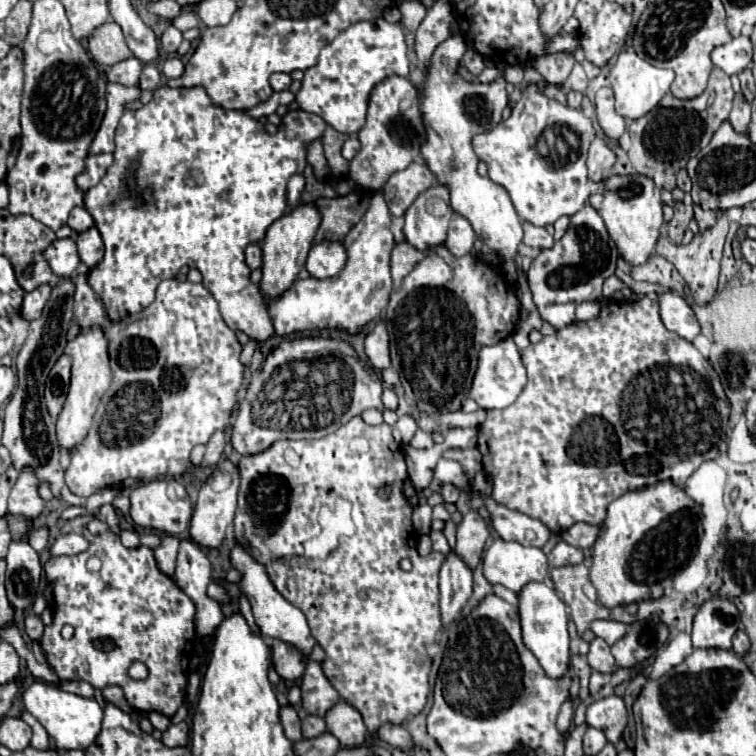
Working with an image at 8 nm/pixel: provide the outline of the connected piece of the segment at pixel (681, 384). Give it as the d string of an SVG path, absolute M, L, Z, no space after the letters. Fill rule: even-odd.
M643 295L641 299L629 301L629 303L605 303L603 309L601 309L601 313L599 313L599 317L595 317L595 319L591 319L591 321L577 321L577 323L571 323L571 325L559 329L557 333L543 337L539 343L529 345L527 349L523 349L523 351L521 351L521 359L523 359L523 365L525 365L525 369L527 369L529 381L527 381L527 385L523 387L521 395L517 397L517 401L515 401L513 405L505 407L505 409L499 409L499 411L487 411L485 423L479 427L479 437L481 437L481 439L479 439L479 451L483 453L483 469L485 469L485 473L493 479L493 499L495 499L497 503L509 507L509 509L515 509L515 511L521 511L521 513L525 513L525 515L529 515L529 517L533 517L533 519L539 519L539 521L541 521L543 525L547 525L549 531L553 531L555 535L561 535L561 533L567 531L573 523L581 523L581 521L583 521L583 523L589 523L589 525L601 527L601 525L603 525L603 519L605 519L605 513L607 513L607 505L609 505L613 499L617 499L619 495L623 495L625 491L629 491L629 489L639 489L639 487L643 487L645 483L651 485L651 483L657 483L657 481L663 481L663 479L673 479L675 483L679 483L679 485L683 487L685 481L687 481L687 477L689 477L703 461L717 457L717 445L719 445L719 441L721 441L721 437L723 437L723 421L729 421L729 401L727 401L725 391L723 391L723 387L721 387L719 375L717 375L717 371L711 367L711 363L709 363L687 339L683 339L683 337L679 337L679 335L675 335L675 333L671 333L671 331L665 329L665 325L663 325L661 319L659 319L659 305L657 305L655 297ZM647 369L655 369L655 393L653 393L653 395L655 395L655 405L643 405L643 407L641 407L643 413L641 413L641 411L639 411L639 413L633 413L631 417L627 417L627 419L631 419L631 421L623 421L623 419L621 419L621 399L623 399L623 391L625 391L625 387L629 387L633 375L639 375L639 373L643 373L643 371L647 371Z

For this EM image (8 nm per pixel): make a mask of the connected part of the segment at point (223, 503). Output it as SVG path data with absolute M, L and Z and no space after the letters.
M223 461L199 491L199 499L197 499L197 505L195 505L195 511L191 517L191 527L189 527L191 539L197 545L201 545L205 549L217 549L223 543L227 525L233 521L233 515L235 515L237 489L239 489L237 467L231 461Z

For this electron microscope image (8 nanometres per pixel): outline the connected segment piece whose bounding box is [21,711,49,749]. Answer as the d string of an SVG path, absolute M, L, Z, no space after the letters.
M24 711L21 716L32 729L31 745L35 749L47 749L49 747L49 735L45 728L27 711Z

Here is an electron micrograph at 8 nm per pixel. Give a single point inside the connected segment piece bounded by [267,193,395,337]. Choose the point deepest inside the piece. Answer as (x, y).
(349, 301)

